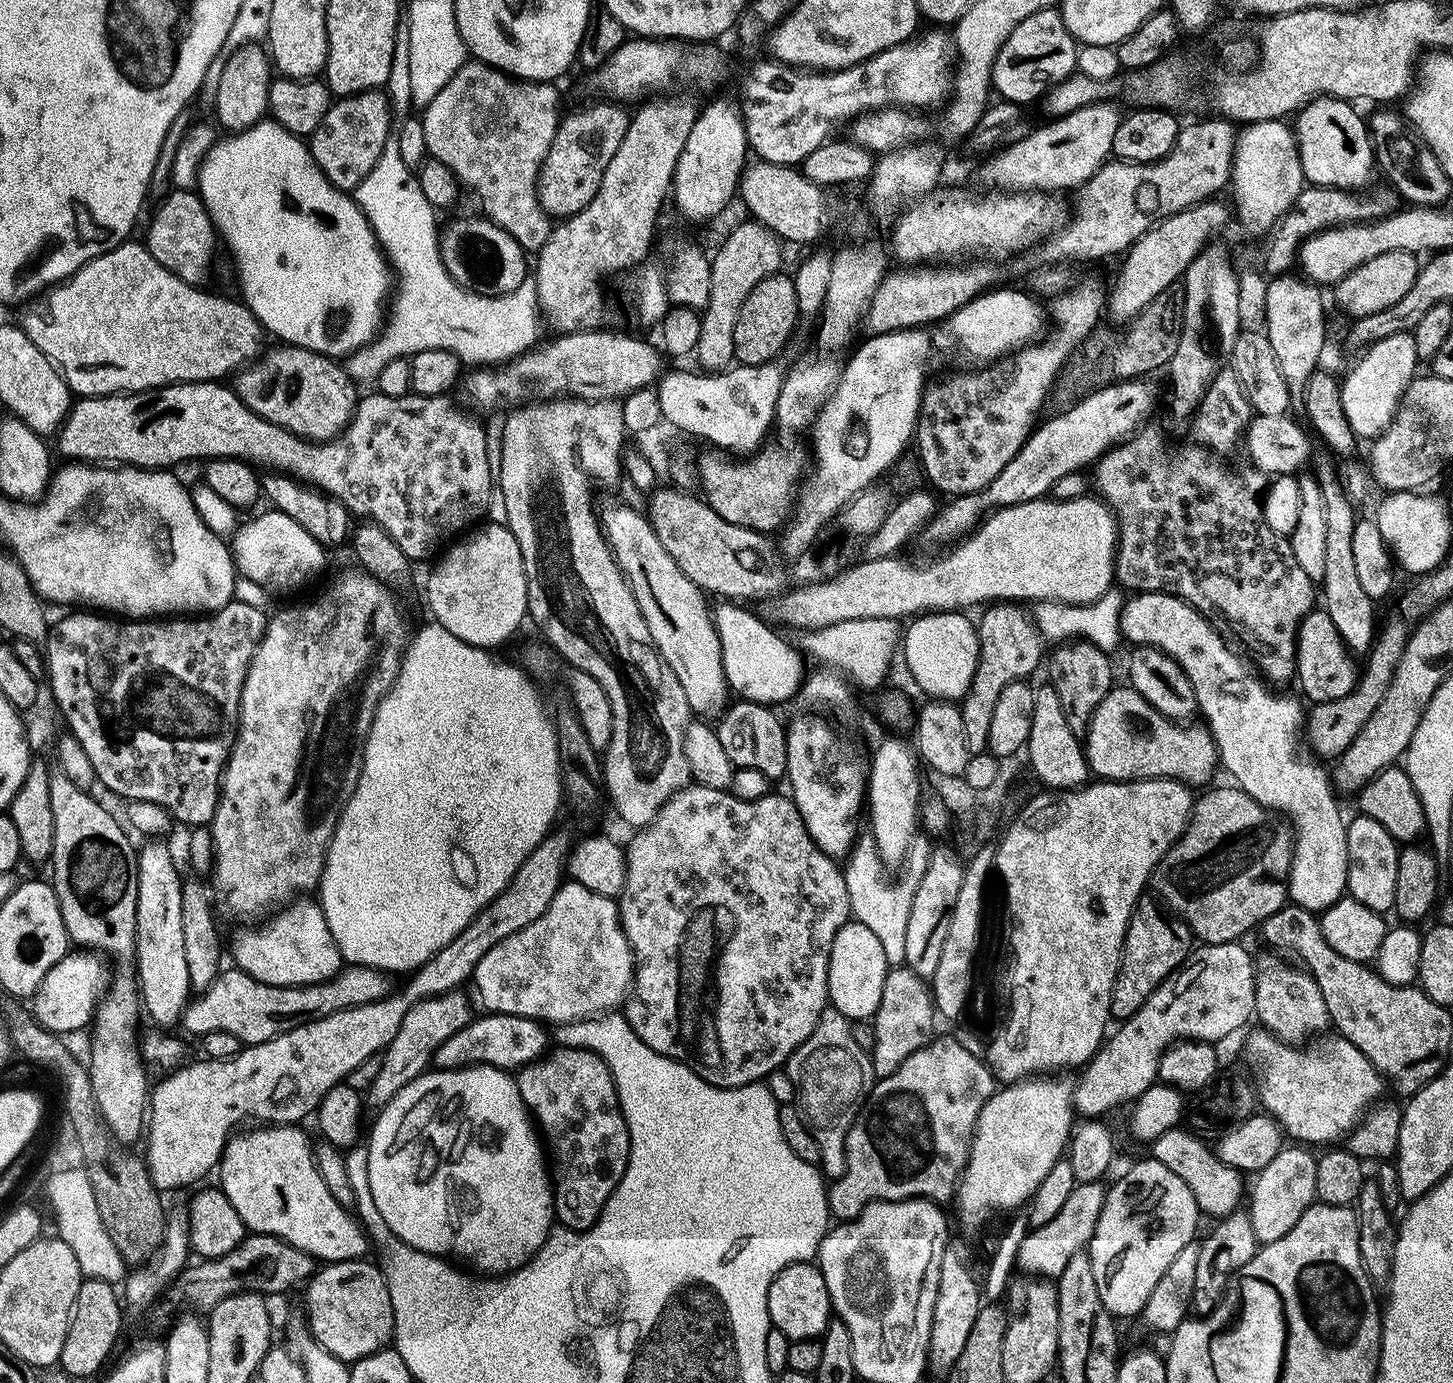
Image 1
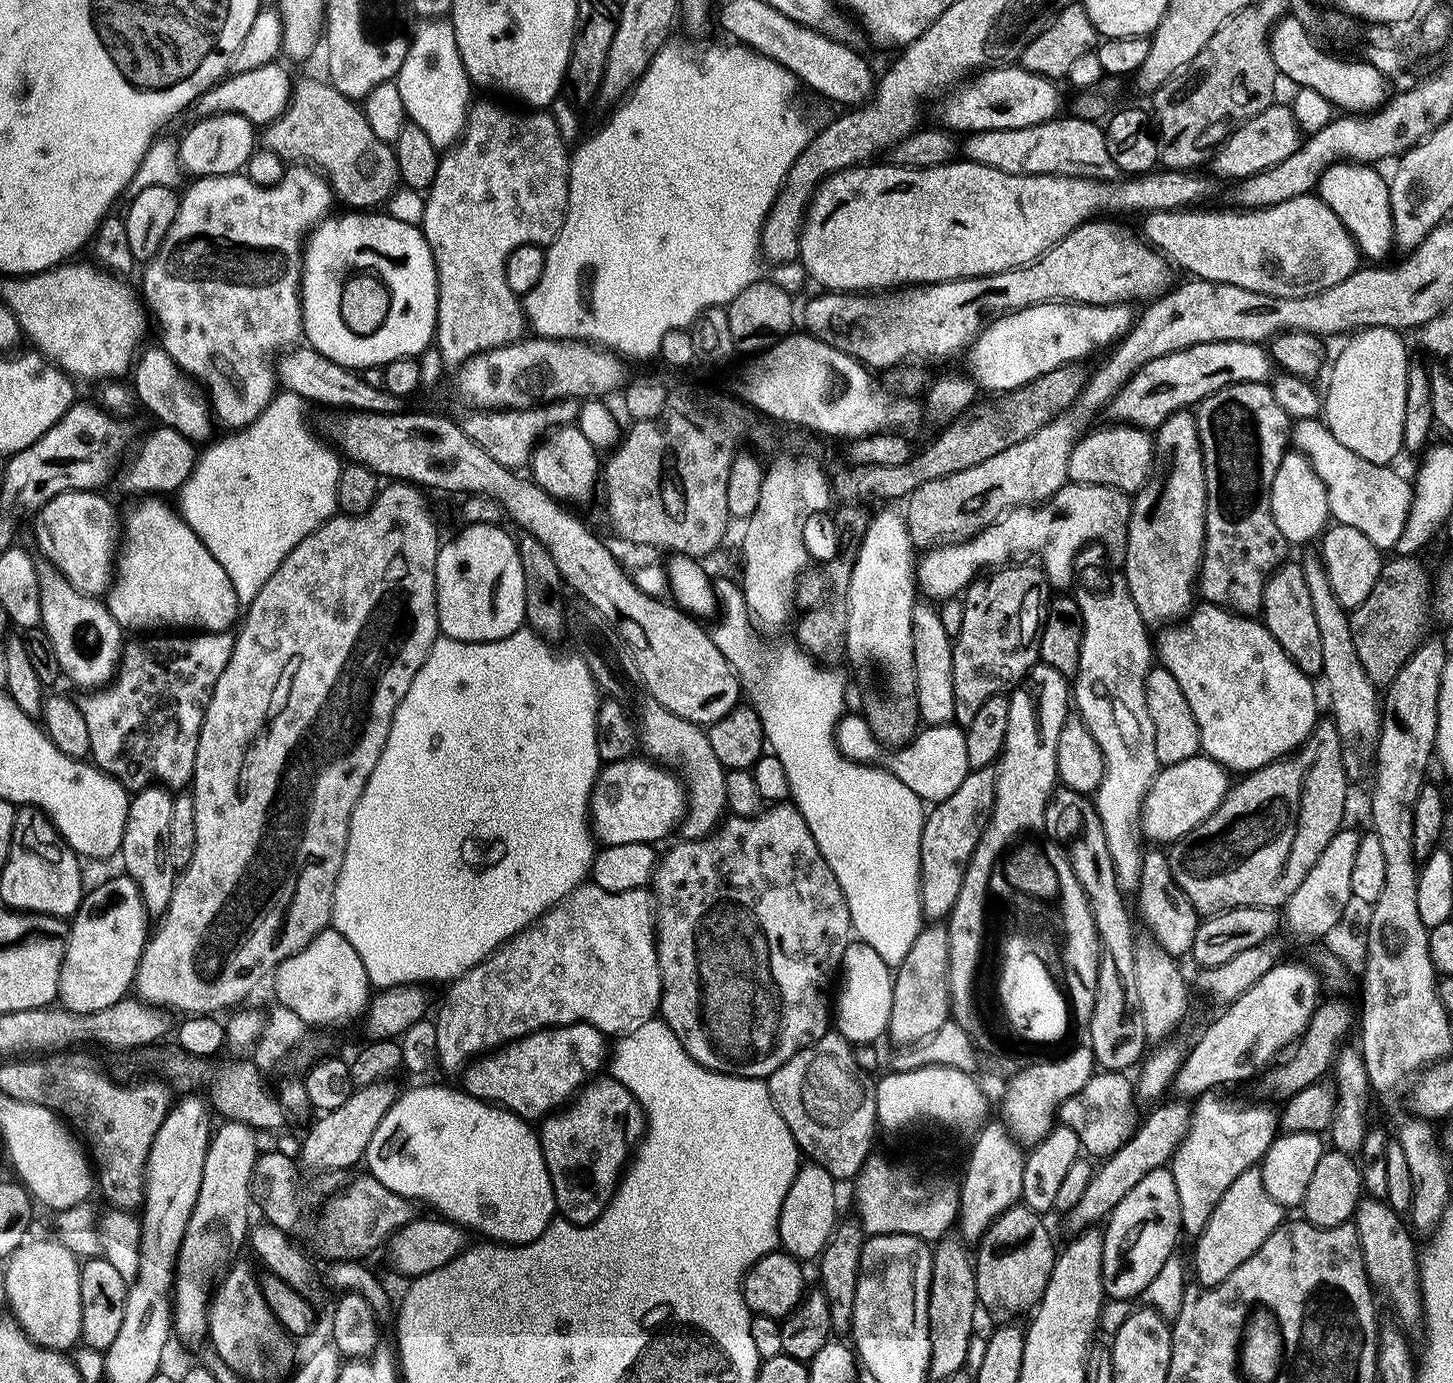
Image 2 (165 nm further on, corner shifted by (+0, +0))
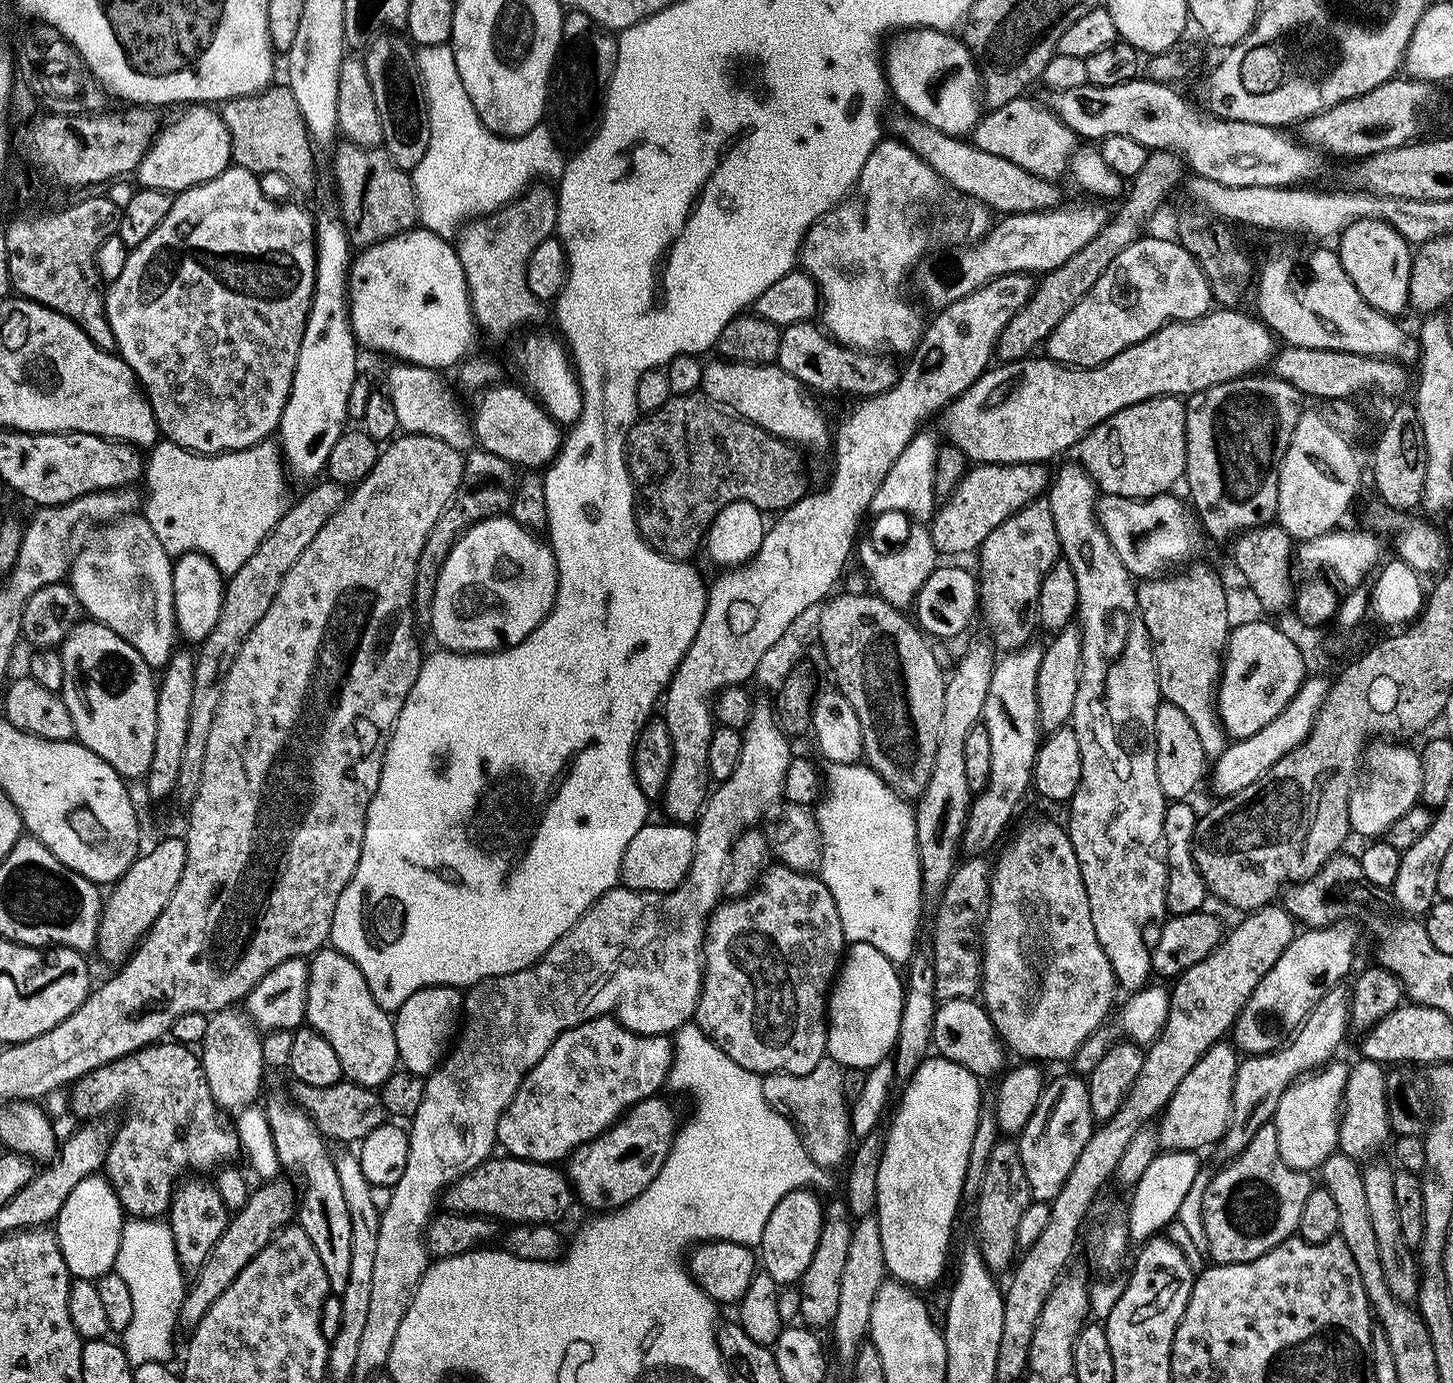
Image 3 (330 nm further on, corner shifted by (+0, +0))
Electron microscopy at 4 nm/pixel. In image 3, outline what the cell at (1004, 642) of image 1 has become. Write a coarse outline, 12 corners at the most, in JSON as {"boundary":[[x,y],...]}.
{"boundary":[[1047,499],[980,543],[978,616],[1000,650],[1033,639],[1062,556]]}

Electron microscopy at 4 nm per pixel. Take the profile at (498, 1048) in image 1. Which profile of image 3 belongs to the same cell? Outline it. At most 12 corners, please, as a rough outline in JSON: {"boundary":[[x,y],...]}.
{"boundary":[[615,1015],[566,1030],[498,1118],[556,1164],[657,1095],[672,1040]]}

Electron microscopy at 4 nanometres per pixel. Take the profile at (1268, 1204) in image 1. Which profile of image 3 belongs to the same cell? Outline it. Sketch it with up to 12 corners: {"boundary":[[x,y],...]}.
{"boundary":[[1349,1065],[1297,1079],[1276,1107],[1282,1162],[1319,1169],[1337,1151]]}

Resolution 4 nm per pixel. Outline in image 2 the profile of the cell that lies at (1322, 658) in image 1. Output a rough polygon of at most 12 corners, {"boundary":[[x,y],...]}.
{"boundary":[[1299,563],[1264,587],[1262,623],[1316,678],[1322,641]]}

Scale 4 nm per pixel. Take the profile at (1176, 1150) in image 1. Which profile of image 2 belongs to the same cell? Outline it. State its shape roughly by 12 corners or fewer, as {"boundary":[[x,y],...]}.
{"boundary":[[1097,1071],[1057,1108],[1081,1149],[1107,1158],[1139,1125],[1135,1087]]}

